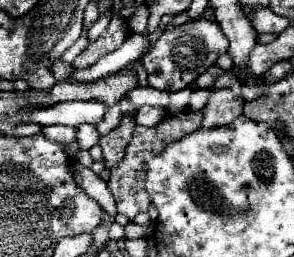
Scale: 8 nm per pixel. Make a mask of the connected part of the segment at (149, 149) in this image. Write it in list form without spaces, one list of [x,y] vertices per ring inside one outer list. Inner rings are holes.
[[[183,112],[183,114],[177,114],[177,116],[165,116],[157,126],[151,126],[151,128],[147,128],[147,126],[135,126],[133,140],[129,142],[129,146],[125,150],[125,156],[119,162],[119,166],[111,168],[111,180],[107,182],[111,194],[115,196],[117,212],[119,214],[123,214],[129,220],[133,220],[139,212],[147,212],[149,210],[151,200],[149,200],[149,194],[147,194],[147,190],[143,186],[149,158],[157,156],[167,144],[183,138],[183,134],[191,134],[191,132],[199,130],[201,122],[203,122],[203,114],[201,112]]]

